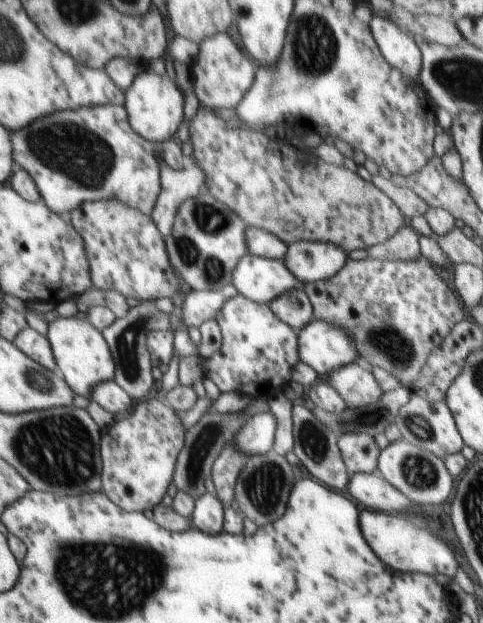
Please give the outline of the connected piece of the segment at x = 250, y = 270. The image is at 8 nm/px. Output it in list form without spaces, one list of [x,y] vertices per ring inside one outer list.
[[[251,253],[240,260],[232,284],[238,294],[260,304],[268,304],[292,289],[304,287],[304,281],[300,281],[284,259],[259,257]]]

